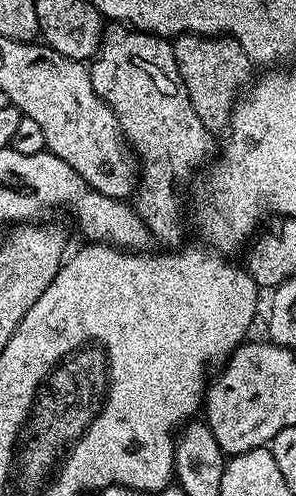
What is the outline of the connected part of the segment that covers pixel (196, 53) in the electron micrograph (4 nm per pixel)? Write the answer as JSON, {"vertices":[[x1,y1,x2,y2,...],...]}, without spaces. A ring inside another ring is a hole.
{"vertices":[[192,33,176,36,172,45,175,61,179,65,179,77,183,77,187,97,191,105,195,105,195,113,199,113,199,121,203,121,203,125,211,133,217,133,221,128,224,130,230,120,234,103,250,82,251,63,244,49,232,37,206,37]]}

